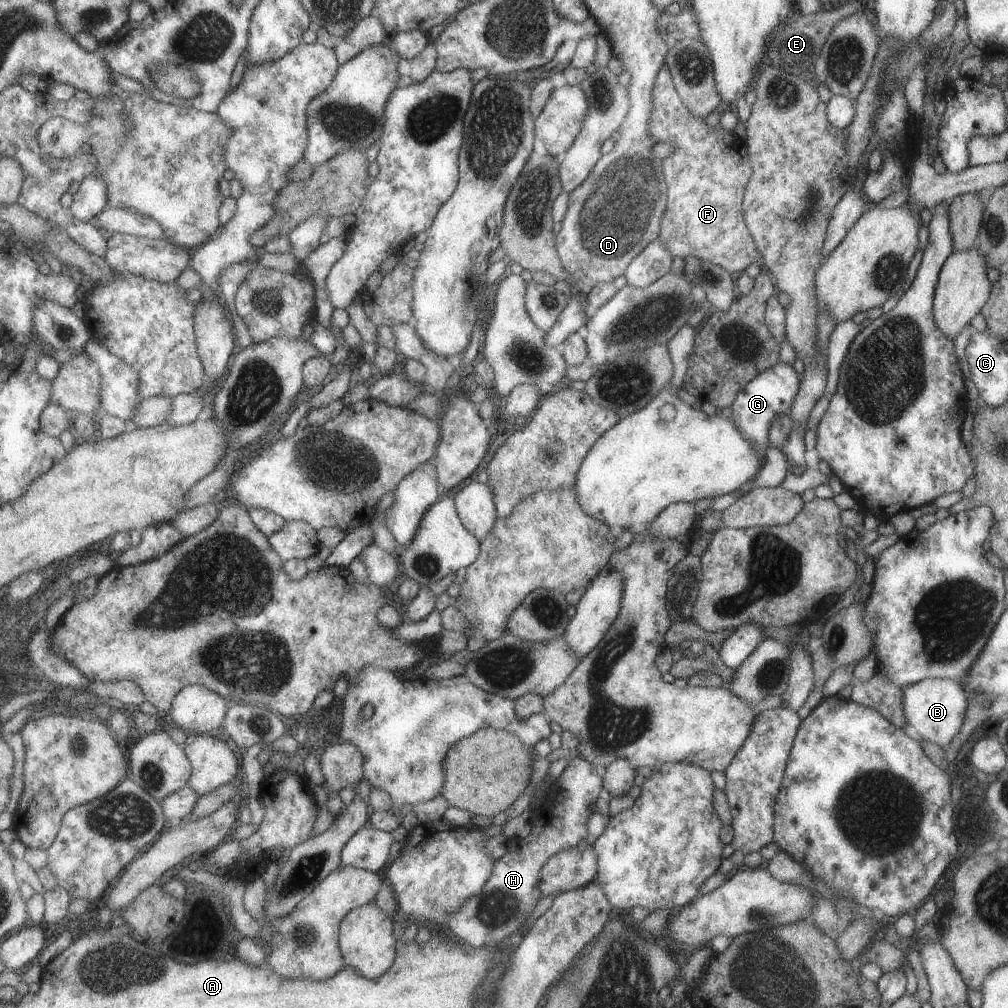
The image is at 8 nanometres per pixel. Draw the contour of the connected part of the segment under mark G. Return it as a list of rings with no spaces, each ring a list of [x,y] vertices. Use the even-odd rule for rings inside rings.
[[[778,361],[771,368],[760,372],[749,382],[743,385],[733,402],[730,404],[731,417],[729,420],[741,433],[741,436],[750,443],[750,446],[764,458],[768,442],[768,430],[771,423],[778,415],[790,414],[799,382],[791,365]]]

